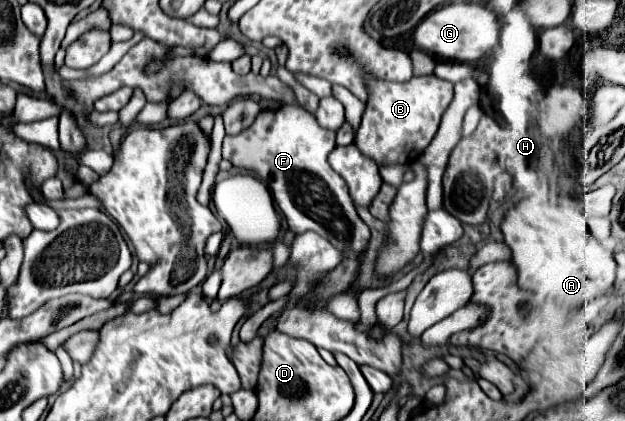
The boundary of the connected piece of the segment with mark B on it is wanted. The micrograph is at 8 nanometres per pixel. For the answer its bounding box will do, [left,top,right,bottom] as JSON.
[355,74,453,166]

